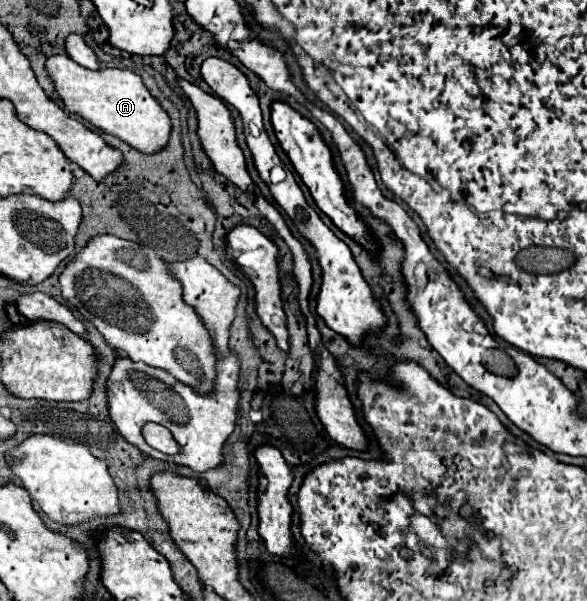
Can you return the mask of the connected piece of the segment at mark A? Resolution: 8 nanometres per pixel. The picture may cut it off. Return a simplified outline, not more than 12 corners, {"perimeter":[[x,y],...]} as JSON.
{"perimeter":[[84,36],[46,70],[64,106],[140,152],[168,112],[136,72],[100,68]]}

